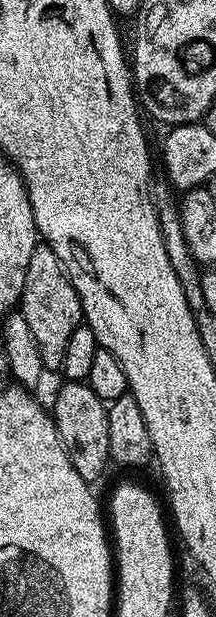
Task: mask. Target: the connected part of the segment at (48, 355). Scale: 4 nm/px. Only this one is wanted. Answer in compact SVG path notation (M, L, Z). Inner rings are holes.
M38 244L35 252L31 252L31 264L27 264L27 280L23 284L19 313L27 320L31 332L39 344L39 352L43 356L46 371L60 371L63 356L67 352L67 340L71 340L71 332L82 325L81 301L65 274L59 256L51 247Z

